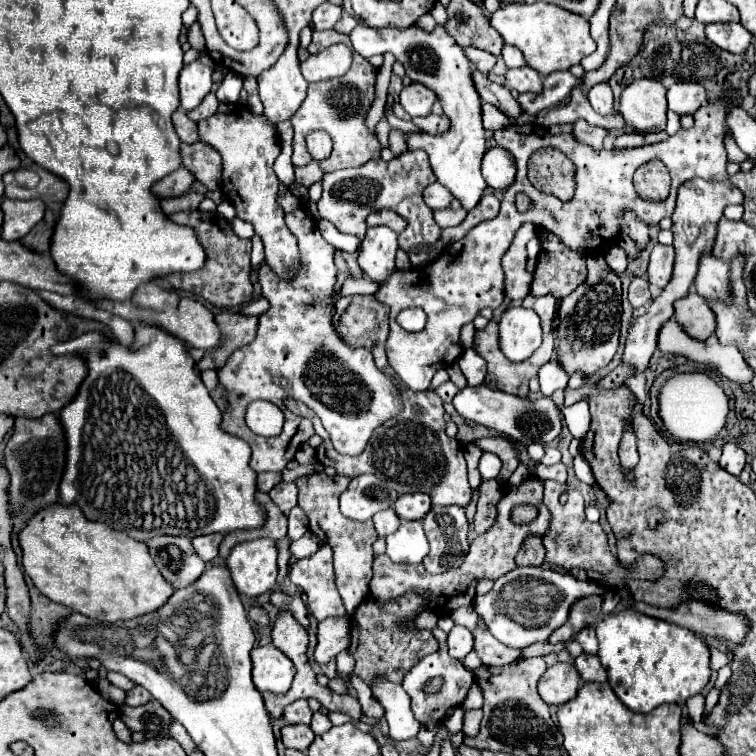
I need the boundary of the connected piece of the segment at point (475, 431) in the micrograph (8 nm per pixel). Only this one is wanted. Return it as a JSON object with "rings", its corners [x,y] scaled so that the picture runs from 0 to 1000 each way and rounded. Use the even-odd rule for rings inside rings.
{"rings":[[[587,534],[587,542],[590,542],[590,545],[595,548],[595,553],[606,561],[606,574],[603,574],[603,582],[606,582],[606,585],[616,587],[619,582],[632,582],[632,579],[640,579],[640,577],[646,577],[646,574],[656,577],[656,571],[651,571],[648,566],[640,566],[640,563],[635,563],[635,561],[624,561],[624,558],[614,556],[608,548],[601,545],[598,534]]]}

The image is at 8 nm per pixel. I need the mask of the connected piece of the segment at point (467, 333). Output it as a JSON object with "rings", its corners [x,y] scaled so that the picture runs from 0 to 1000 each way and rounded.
{"rings":[[[626,426],[615,429],[608,438],[608,454],[614,462],[624,460],[628,443],[628,433]]]}

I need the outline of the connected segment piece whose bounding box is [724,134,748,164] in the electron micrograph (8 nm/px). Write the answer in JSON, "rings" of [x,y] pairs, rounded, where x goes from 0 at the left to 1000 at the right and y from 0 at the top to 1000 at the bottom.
{"rings":[[[963,177],[960,183],[958,183],[958,190],[960,190],[960,201],[963,201],[963,212],[966,214],[974,214],[974,217],[981,217],[989,206],[974,193],[974,188],[971,188],[971,183],[968,183],[968,177]]]}

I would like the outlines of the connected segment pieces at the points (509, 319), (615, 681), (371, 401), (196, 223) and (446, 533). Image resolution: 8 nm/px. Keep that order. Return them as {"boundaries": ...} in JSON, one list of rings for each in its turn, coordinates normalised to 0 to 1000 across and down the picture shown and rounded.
{"boundaries":[[[[672,407],[661,423],[661,460],[677,479],[701,474],[717,455],[714,421],[698,407]]],[[[823,807],[815,812],[799,815],[788,825],[788,841],[794,849],[791,870],[796,881],[802,881],[804,889],[804,902],[815,921],[836,939],[836,942],[862,942],[868,934],[878,929],[892,929],[892,931],[905,931],[913,921],[926,918],[931,907],[939,899],[939,862],[931,852],[931,847],[918,839],[910,831],[839,810],[839,807]]],[[[384,254],[370,257],[368,267],[376,275],[376,288],[381,291],[384,307],[394,315],[399,354],[386,373],[378,373],[352,349],[347,352],[347,392],[357,399],[357,410],[341,421],[339,450],[323,460],[315,460],[288,489],[291,508],[286,516],[280,516],[280,529],[296,550],[294,566],[331,587],[331,616],[336,624],[370,624],[392,598],[384,571],[349,579],[328,569],[323,548],[325,537],[336,529],[362,532],[370,542],[378,540],[378,526],[402,532],[426,556],[442,593],[450,601],[463,603],[476,601],[489,574],[532,542],[529,519],[519,503],[495,484],[492,468],[484,460],[458,458],[439,434],[442,399],[437,392],[442,389],[444,373],[444,328],[426,315],[418,294],[402,283],[402,267],[389,262]]],[[[241,278],[241,280],[228,283],[225,288],[235,296],[246,296],[246,299],[257,302],[257,307],[262,310],[262,315],[265,315],[265,320],[275,336],[275,347],[267,357],[254,360],[254,362],[225,362],[225,365],[220,365],[220,370],[228,376],[228,381],[254,386],[254,389],[270,394],[272,399],[278,399],[288,407],[307,407],[307,405],[331,399],[333,389],[336,389],[336,376],[331,370],[333,320],[315,315],[307,307],[304,294],[296,291],[288,280],[278,283],[278,280],[265,280],[265,278]]],[[[571,669],[561,683],[561,704],[569,717],[561,751],[569,759],[587,759],[611,746],[619,733],[619,685],[611,669]]]]}

